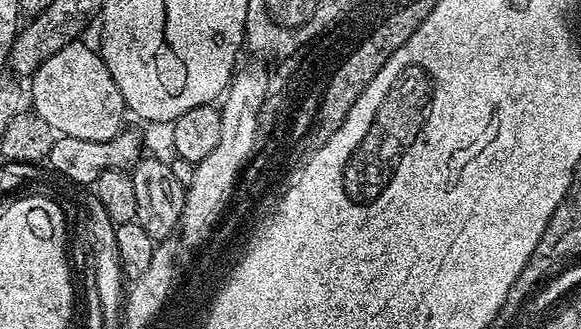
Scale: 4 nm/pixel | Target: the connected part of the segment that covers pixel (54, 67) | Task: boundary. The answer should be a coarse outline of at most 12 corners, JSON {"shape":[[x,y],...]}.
{"shape":[[66,44],[31,73],[59,136],[107,142],[125,105],[102,55]]}

